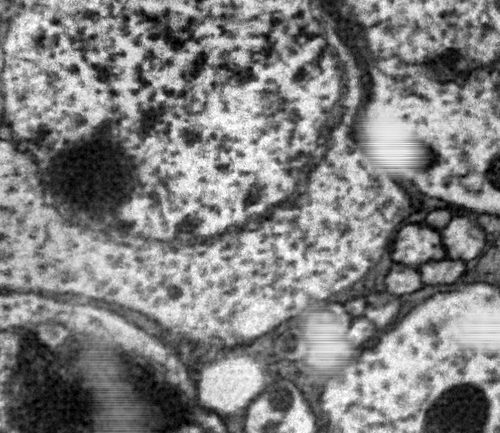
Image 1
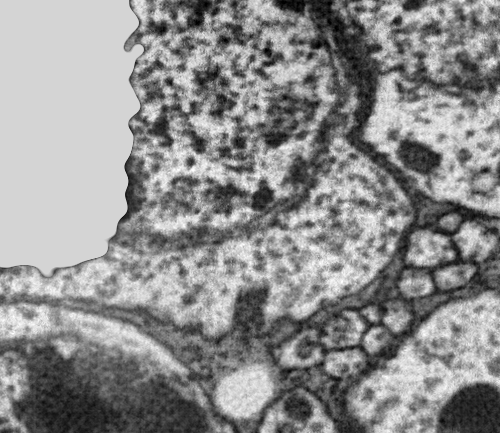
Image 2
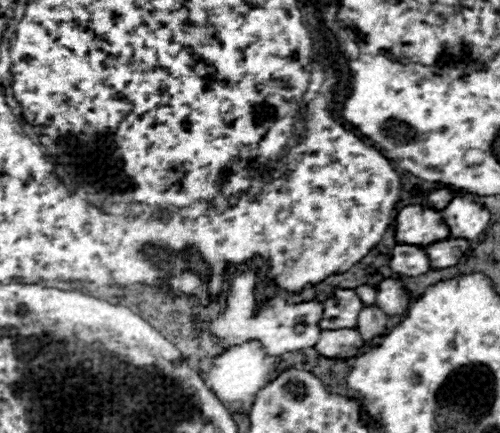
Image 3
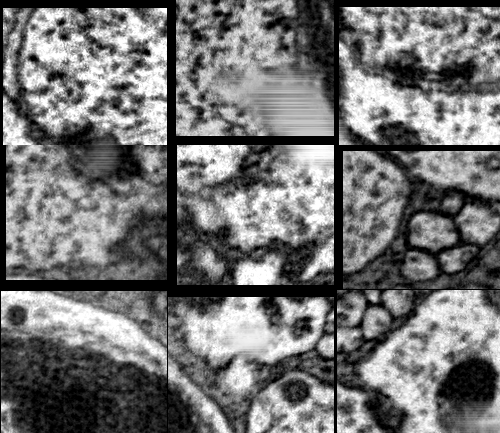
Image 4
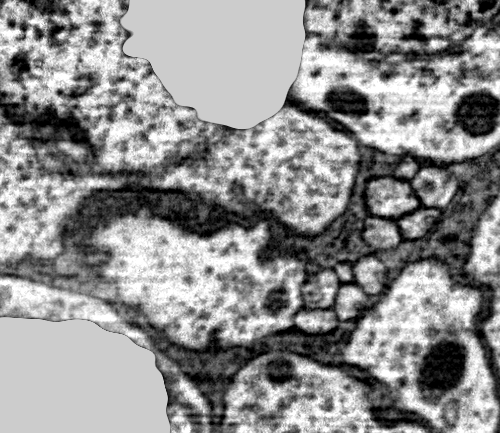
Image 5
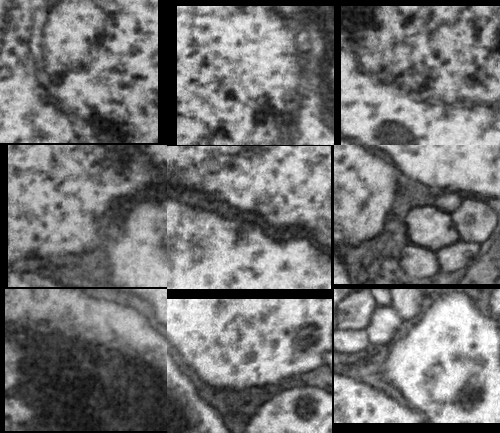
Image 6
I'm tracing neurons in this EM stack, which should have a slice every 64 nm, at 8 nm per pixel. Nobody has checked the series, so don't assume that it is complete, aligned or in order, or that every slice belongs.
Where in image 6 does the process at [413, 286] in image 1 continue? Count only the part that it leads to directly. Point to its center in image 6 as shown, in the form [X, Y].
[420, 263]

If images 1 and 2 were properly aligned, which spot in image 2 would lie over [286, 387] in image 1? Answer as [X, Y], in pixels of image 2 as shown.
[301, 395]

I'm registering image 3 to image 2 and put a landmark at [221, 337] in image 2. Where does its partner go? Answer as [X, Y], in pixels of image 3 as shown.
[214, 320]

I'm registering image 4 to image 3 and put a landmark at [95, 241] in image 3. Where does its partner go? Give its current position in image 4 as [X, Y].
[100, 233]

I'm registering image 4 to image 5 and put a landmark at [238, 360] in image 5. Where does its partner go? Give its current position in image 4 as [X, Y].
[259, 381]

